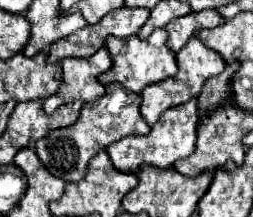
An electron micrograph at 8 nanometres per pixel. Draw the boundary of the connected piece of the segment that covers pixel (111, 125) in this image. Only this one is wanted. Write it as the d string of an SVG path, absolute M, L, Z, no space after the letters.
M111 84L106 87L105 96L96 102L88 102L82 106L80 118L76 124L66 128L50 130L44 138L40 138L34 148L40 156L42 164L52 172L54 176L64 178L66 182L78 182L84 178L88 160L100 150L98 144L112 144L124 136L132 134L148 134L150 126L140 114L140 94L124 89L123 86Z

